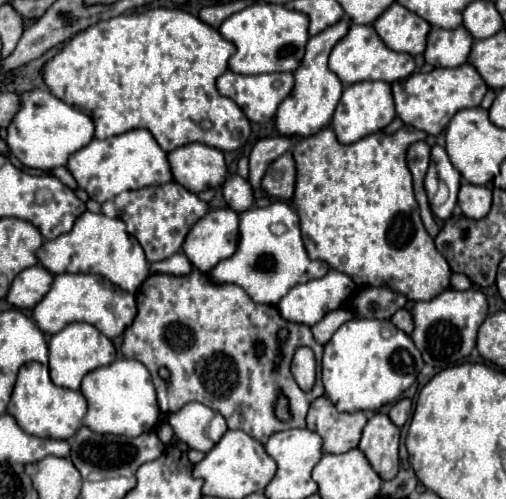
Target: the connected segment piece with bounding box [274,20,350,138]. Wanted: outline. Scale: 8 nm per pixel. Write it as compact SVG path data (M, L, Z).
M340 20L332 28L326 28L324 32L320 32L308 40L304 60L300 62L300 66L294 72L294 80L296 80L294 90L280 104L280 108L276 112L276 122L274 122L276 132L284 132L284 136L308 138L308 136L314 136L316 132L320 132L320 128L326 128L330 124L332 112L336 110L336 104L342 96L342 82L338 80L338 76L330 68L326 68L328 54L336 46L336 42L346 36L348 28L350 28L348 20Z

